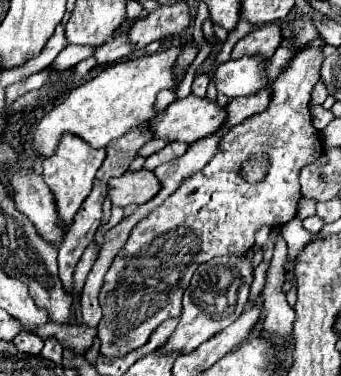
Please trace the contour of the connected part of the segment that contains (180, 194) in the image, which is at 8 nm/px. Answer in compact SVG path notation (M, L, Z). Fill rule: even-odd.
M320 37L308 43L288 63L284 73L278 75L276 83L272 85L270 105L262 113L256 113L244 119L242 123L230 127L220 137L218 151L204 165L204 169L184 179L180 187L160 207L156 207L148 217L138 221L138 225L132 229L128 243L114 257L104 277L104 285L100 289L102 321L98 325L98 337L102 341L102 347L100 347L102 355L106 357L126 355L142 347L160 323L164 323L170 317L178 317L182 313L182 295L188 289L194 271L202 263L214 257L222 257L222 255L244 255L254 245L256 229L260 229L262 225L282 227L284 223L296 217L296 205L302 197L300 183L298 183L300 169L322 155L320 133L314 129L310 121L310 109L308 109L312 87L320 79L320 65L324 61L322 47L324 43L320 41ZM248 153L266 153L270 157L270 171L266 179L262 179L258 185L252 185L238 175L238 169L242 161L248 159Z

